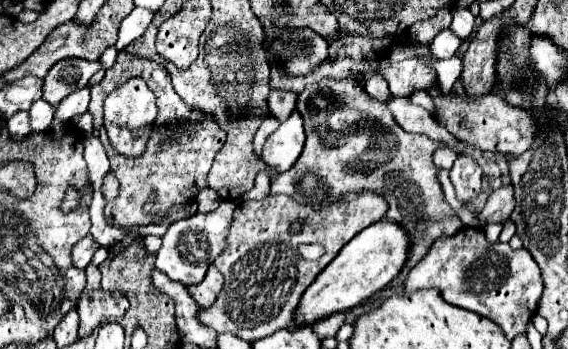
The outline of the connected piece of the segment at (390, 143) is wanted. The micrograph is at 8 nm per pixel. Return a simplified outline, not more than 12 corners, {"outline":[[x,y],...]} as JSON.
{"outline":[[352,79],[298,95],[306,145],[272,181],[314,209],[370,189],[410,235],[402,285],[462,229],[432,155]]}

